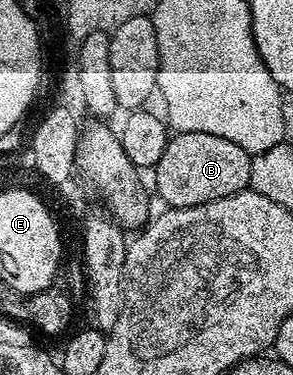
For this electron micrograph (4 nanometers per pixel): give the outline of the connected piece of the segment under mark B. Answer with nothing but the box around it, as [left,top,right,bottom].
[152,132,251,208]

